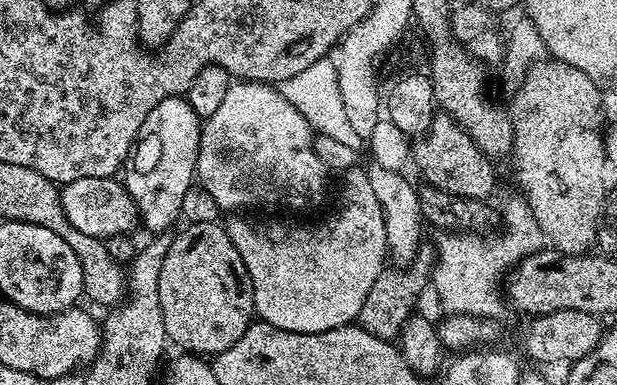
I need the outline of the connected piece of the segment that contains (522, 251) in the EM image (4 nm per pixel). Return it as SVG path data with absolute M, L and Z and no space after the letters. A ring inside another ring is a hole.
M514 196L504 203L503 211L501 209L503 234L500 237L488 236L484 239L479 235L458 231L447 231L440 236L443 238L435 253L433 289L435 285L435 293L439 296L440 303L447 308L448 314L464 313L466 316L498 318L501 282L523 258L540 248L539 225L533 219L526 200ZM487 239L488 241L483 241Z

